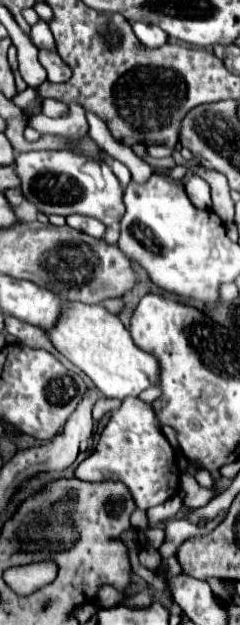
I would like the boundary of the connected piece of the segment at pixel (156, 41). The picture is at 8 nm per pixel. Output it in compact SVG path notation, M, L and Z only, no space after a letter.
M134 22L132 28L134 28L134 34L138 36L138 40L148 48L158 48L158 46L166 44L166 40L168 40L168 34L158 26L152 26L146 22Z

